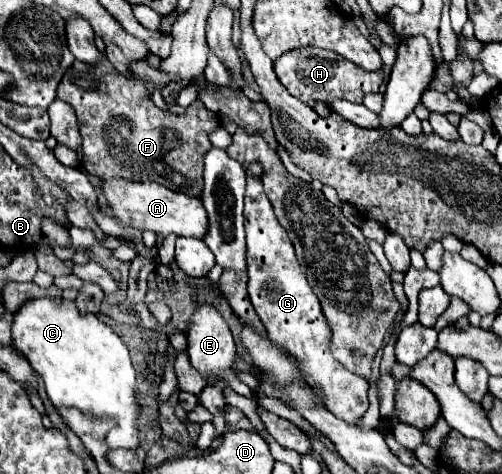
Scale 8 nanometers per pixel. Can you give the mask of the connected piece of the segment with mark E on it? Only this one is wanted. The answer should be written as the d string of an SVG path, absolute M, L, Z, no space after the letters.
M201 304L195 308L189 322L187 352L191 364L203 378L207 378L209 372L219 376L221 370L231 368L235 358L235 342L227 322L215 306Z

